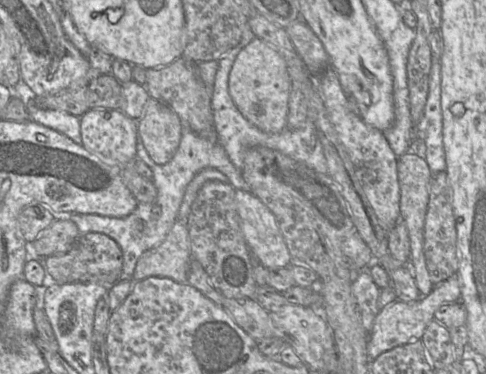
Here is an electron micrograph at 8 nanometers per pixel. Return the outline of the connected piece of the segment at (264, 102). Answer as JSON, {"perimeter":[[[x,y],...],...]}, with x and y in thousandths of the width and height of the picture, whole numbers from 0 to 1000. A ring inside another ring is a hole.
{"perimeter":[[[525,99],[488,147],[471,201],[471,249],[494,302],[523,337],[547,356],[576,356],[591,340],[601,219],[586,160],[553,118]]]}

